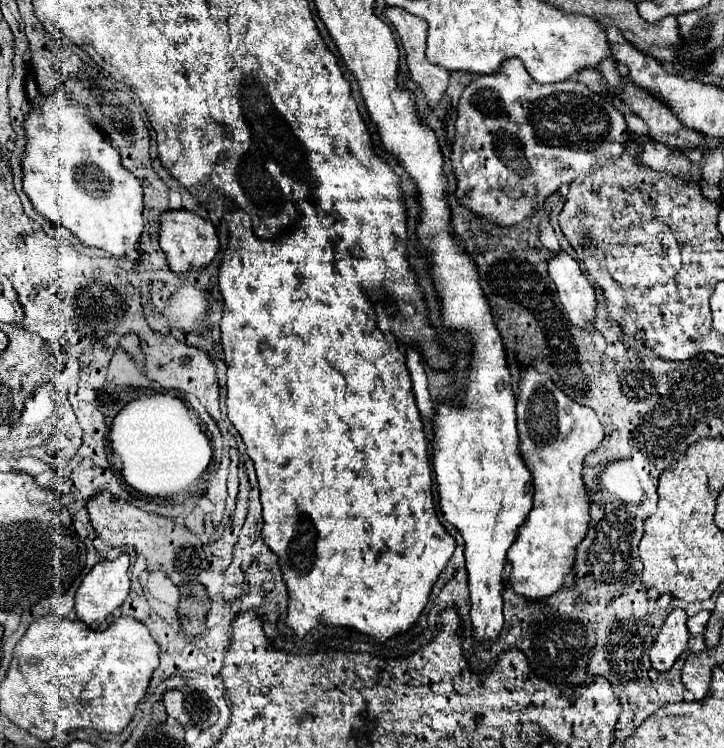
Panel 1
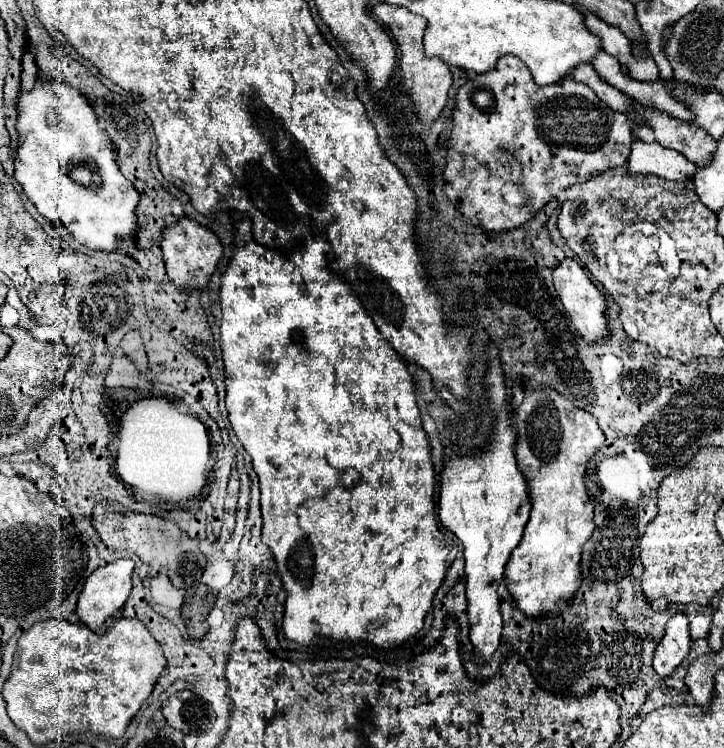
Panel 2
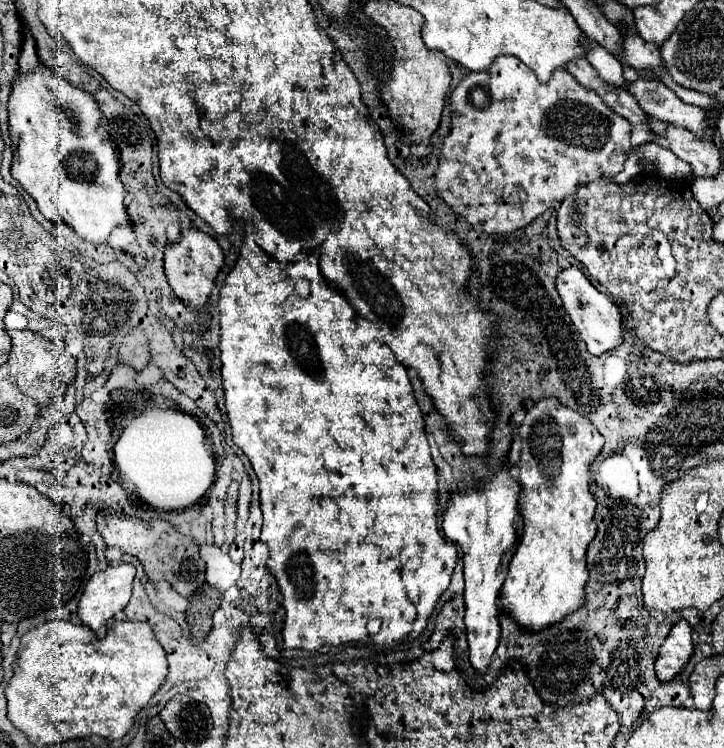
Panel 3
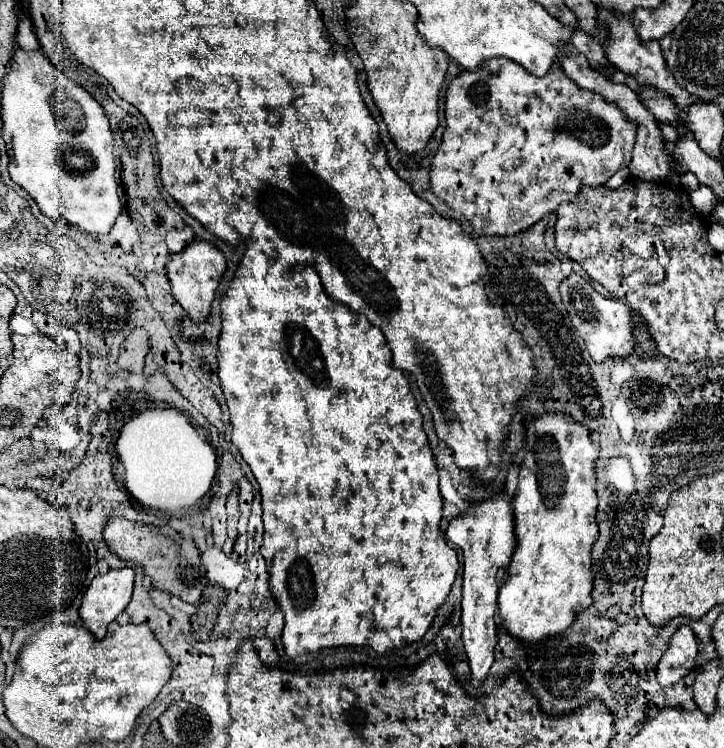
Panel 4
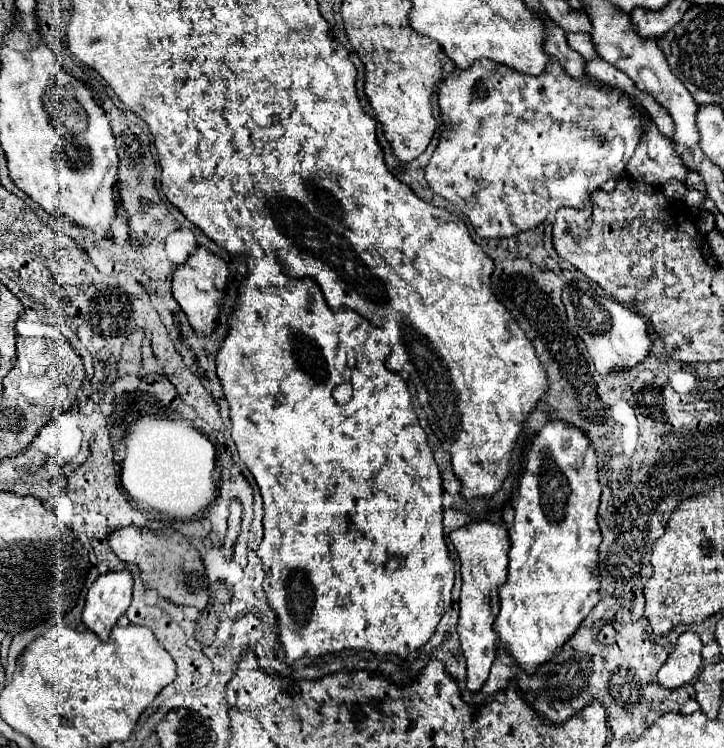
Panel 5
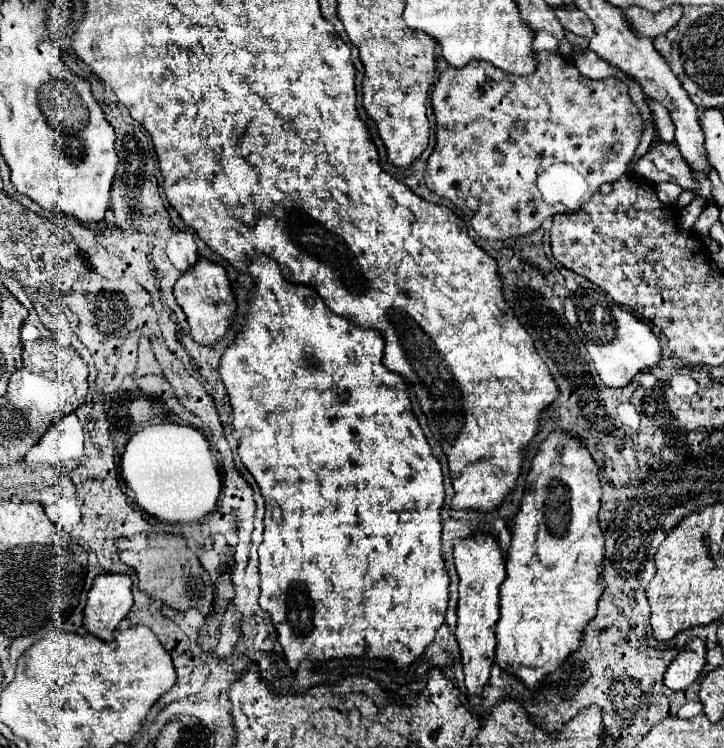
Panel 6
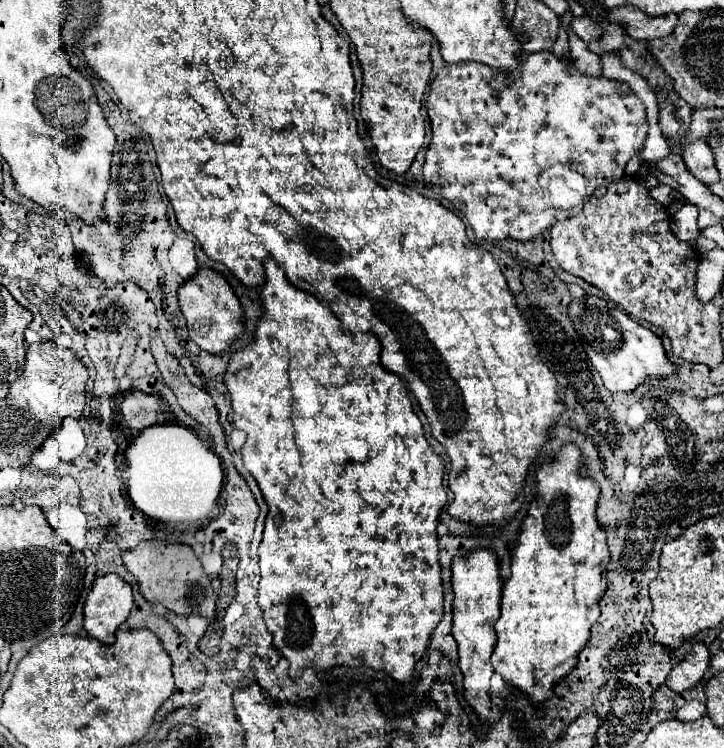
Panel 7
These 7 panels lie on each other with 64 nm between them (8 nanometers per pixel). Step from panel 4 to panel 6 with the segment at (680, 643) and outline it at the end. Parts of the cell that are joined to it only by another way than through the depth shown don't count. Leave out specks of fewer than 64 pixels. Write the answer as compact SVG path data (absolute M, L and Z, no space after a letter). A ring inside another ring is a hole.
M694 638L686 648L682 648L676 660L668 666L664 674L664 684L670 690L686 690L706 666L706 646L700 638Z

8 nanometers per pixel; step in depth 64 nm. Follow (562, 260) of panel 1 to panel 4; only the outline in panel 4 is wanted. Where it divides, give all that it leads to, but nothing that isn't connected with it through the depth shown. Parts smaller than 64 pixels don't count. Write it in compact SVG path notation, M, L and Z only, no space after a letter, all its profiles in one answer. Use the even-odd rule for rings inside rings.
M578 274L568 276L560 284L560 294L562 294L562 302L568 310L568 316L574 324L574 328L580 332L580 338L588 346L588 352L594 362L600 364L608 358L626 358L626 356L634 354L634 350L636 350L636 342L634 342L634 334L632 334L634 318L632 318L632 310L626 304L622 304L614 298L604 298L590 286L588 280L584 280Z

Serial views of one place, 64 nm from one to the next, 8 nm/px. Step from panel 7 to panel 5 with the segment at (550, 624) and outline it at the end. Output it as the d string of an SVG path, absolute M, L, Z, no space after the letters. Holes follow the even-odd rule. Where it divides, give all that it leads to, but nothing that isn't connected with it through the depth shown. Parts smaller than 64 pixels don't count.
M560 420L548 422L532 442L518 492L518 498L512 502L516 512L514 526L508 530L508 580L498 590L500 614L494 626L506 652L526 674L532 676L542 664L546 664L548 660L552 660L552 656L556 656L556 652L560 652L560 648L570 640L570 636L578 630L578 626L600 600L598 548L602 542L602 534L596 522L596 514L602 490L598 482L596 452L586 440L584 432Z

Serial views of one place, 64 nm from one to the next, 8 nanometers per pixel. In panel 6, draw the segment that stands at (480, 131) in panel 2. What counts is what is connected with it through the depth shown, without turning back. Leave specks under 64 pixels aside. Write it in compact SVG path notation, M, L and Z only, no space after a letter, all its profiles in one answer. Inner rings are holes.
M536 52L536 62L538 62L538 66L536 66L536 72L532 72L532 76L508 76L506 72L492 68L492 64L488 64L488 62L472 60L472 64L466 64L464 68L448 66L448 70L442 72L438 82L434 84L432 112L436 116L436 146L426 162L424 182L432 192L436 192L442 198L448 198L458 210L462 210L464 216L470 220L474 232L482 240L486 240L486 238L506 240L510 236L526 236L526 234L532 234L534 230L538 230L548 216L580 210L604 182L612 184L628 170L628 164L630 164L634 150L640 144L640 136L644 132L644 120L640 116L640 110L634 106L634 102L628 94L626 82L620 82L618 78L590 80L590 78L582 76L576 70L576 66L572 66L570 62L566 62L562 56L558 56L554 52Z

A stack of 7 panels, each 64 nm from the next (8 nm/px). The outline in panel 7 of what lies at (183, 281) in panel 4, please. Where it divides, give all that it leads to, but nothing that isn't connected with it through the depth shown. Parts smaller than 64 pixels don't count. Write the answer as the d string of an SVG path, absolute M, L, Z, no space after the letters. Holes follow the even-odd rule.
M202 268L194 278L190 278L186 284L178 290L178 302L182 308L182 314L188 322L190 338L198 344L198 348L210 352L210 354L222 354L226 352L244 332L244 314L242 306L232 292L230 284L224 280L222 274Z

